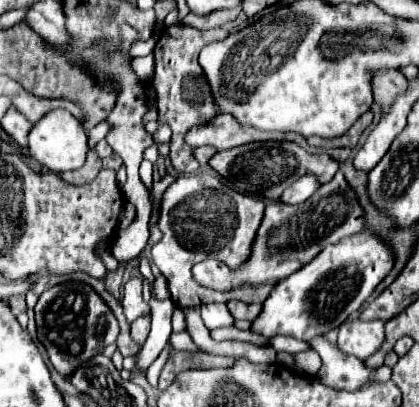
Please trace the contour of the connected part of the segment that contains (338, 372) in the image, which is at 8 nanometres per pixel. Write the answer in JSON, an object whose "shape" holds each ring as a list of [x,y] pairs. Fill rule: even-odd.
{"shape":[[[324,336],[312,338],[308,342],[312,350],[316,350],[322,358],[322,384],[334,390],[358,390],[366,384],[368,378],[376,378],[380,382],[390,380],[392,370],[388,366],[380,366],[376,370],[366,368],[366,364],[354,356],[342,354],[336,344],[330,344]]]}

